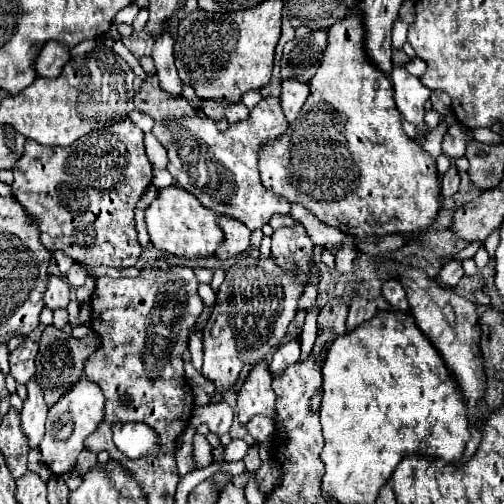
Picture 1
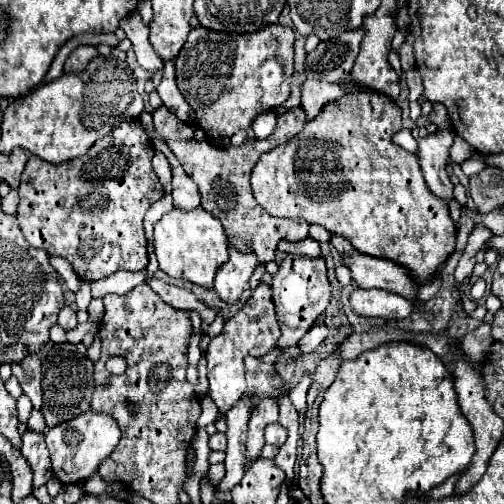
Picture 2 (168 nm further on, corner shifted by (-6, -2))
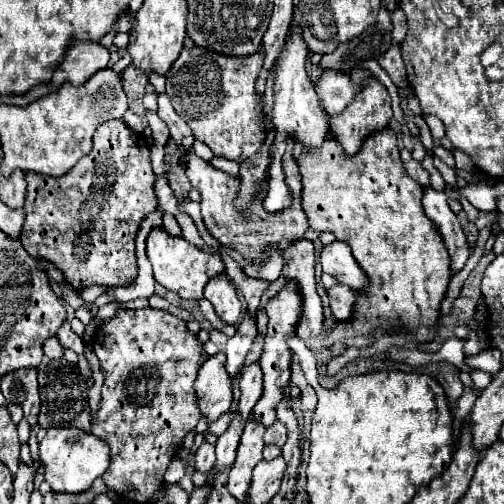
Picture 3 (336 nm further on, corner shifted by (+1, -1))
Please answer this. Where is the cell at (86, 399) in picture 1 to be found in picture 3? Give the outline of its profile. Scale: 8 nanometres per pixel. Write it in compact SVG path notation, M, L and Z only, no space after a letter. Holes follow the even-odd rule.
M49 429L39 445L39 451L45 463L45 481L57 493L85 493L109 467L107 443L79 429Z

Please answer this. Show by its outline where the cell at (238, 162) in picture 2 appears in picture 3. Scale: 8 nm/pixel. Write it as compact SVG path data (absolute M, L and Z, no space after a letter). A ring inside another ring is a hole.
M193 149L187 151L187 157L185 157L185 159L187 159L187 177L189 177L189 181L191 181L191 187L195 187L195 189L199 191L199 195L201 195L199 205L201 205L201 215L203 215L203 223L205 223L207 231L209 231L219 243L223 243L225 247L239 251L245 259L255 259L255 261L257 261L257 257L263 253L265 245L273 245L275 249L271 249L273 255L271 255L269 263L265 263L265 265L259 265L259 263L249 265L249 267L245 267L245 273L247 273L249 277L267 279L267 281L279 279L281 269L283 269L281 251L287 247L287 243L291 243L293 239L303 237L305 231L309 229L307 215L305 215L305 211L301 209L301 175L295 157L293 157L293 149L287 149L285 159L283 159L285 181L291 191L293 191L293 205L291 205L287 211L283 211L283 213L273 213L273 215L265 213L265 209L263 209L263 197L265 197L265 191L267 191L265 185L267 185L269 181L268 176L263 180L261 197L257 197L257 201L253 201L253 203L249 205L249 215L247 215L247 213L241 215L241 213L237 213L237 211L233 209L233 199L235 199L237 193L239 193L239 179L235 179L235 177L231 177L231 175L227 175L227 173L223 173L223 171L211 167L207 161L199 159L199 157L193 153Z

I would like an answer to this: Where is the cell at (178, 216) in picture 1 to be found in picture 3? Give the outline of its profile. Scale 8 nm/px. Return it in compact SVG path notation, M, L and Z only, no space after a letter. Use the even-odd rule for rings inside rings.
M155 229L147 237L147 257L153 265L153 275L159 285L167 291L177 293L181 299L195 299L203 297L205 285L215 279L217 275L225 273L225 265L219 255L207 255L183 237L169 237L163 229Z

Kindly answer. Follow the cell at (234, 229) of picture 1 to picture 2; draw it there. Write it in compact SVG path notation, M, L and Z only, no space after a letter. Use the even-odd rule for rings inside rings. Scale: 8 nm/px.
M230 244L230 260L218 268L214 278L214 290L226 302L236 302L256 268L256 256L252 252L240 252Z

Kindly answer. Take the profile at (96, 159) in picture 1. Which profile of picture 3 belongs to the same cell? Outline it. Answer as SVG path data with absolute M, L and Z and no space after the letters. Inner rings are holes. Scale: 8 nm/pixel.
M113 119L99 125L93 137L93 149L85 155L69 173L59 179L27 173L27 199L25 199L25 225L21 243L35 259L51 261L67 279L67 283L79 291L89 285L103 287L127 287L137 277L135 265L135 235L141 221L157 209L157 197L153 191L155 175L149 161L149 145L143 135L133 135L125 123Z

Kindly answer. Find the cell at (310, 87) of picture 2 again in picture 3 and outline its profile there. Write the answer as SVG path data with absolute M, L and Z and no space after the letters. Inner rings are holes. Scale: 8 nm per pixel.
M325 71L315 89L325 111L329 115L337 115L355 99L357 91L361 91L361 85L355 83L347 73Z

